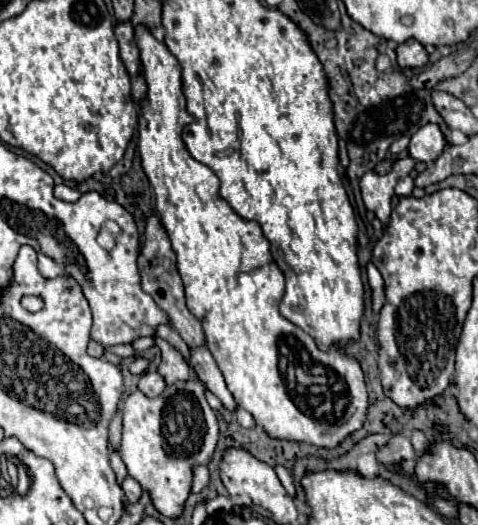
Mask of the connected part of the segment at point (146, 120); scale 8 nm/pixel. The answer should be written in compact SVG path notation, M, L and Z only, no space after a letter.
M136 25L134 27L134 39L136 39L136 45L140 49L140 65L142 65L142 77L146 79L146 85L148 85L148 91L146 91L146 97L138 103L138 155L142 159L142 169L144 173L148 175L148 181L152 185L152 189L156 191L156 211L158 211L158 217L168 233L168 239L172 243L172 249L176 253L176 263L178 263L178 271L180 271L180 277L184 281L184 289L186 289L186 303L188 303L188 309L192 311L192 315L196 315L200 321L202 321L202 327L204 327L204 335L206 335L206 347L210 349L214 361L218 363L222 375L224 375L224 381L230 389L230 393L234 395L234 399L238 401L238 405L242 409L246 409L248 413L252 413L254 421L258 427L262 427L270 437L278 437L278 439L292 439L292 441L306 441L306 443L312 443L312 445L320 445L320 447L336 447L338 443L342 443L350 431L356 431L362 427L364 419L366 419L366 407L368 407L368 393L366 393L366 385L364 385L364 373L360 369L360 363L352 357L348 357L342 349L330 349L330 353L326 351L320 351L318 345L314 345L314 339L304 333L302 329L298 329L294 323L290 323L286 317L280 315L278 311L278 305L280 305L280 299L284 295L284 273L282 269L276 265L276 261L272 259L272 253L270 253L270 243L268 239L264 237L260 225L256 221L246 221L242 219L222 197L220 197L220 179L216 177L216 173L198 163L190 151L186 149L184 141L182 141L182 129L186 125L194 122L194 118L190 117L186 113L186 99L184 99L184 93L182 93L182 77L180 77L180 67L178 67L178 61L176 57L168 51L168 47L160 41L154 39L154 35L150 33L150 29L146 25Z

